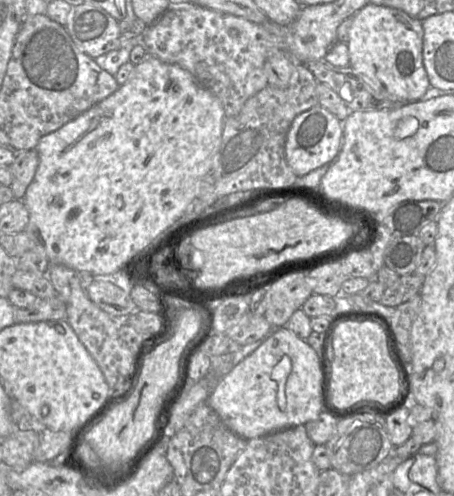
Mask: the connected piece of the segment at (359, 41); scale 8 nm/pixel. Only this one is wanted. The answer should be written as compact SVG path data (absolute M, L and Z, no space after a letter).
M368 3L352 17L349 29L350 66L391 101L418 101L430 88L423 63L422 21L403 10Z

